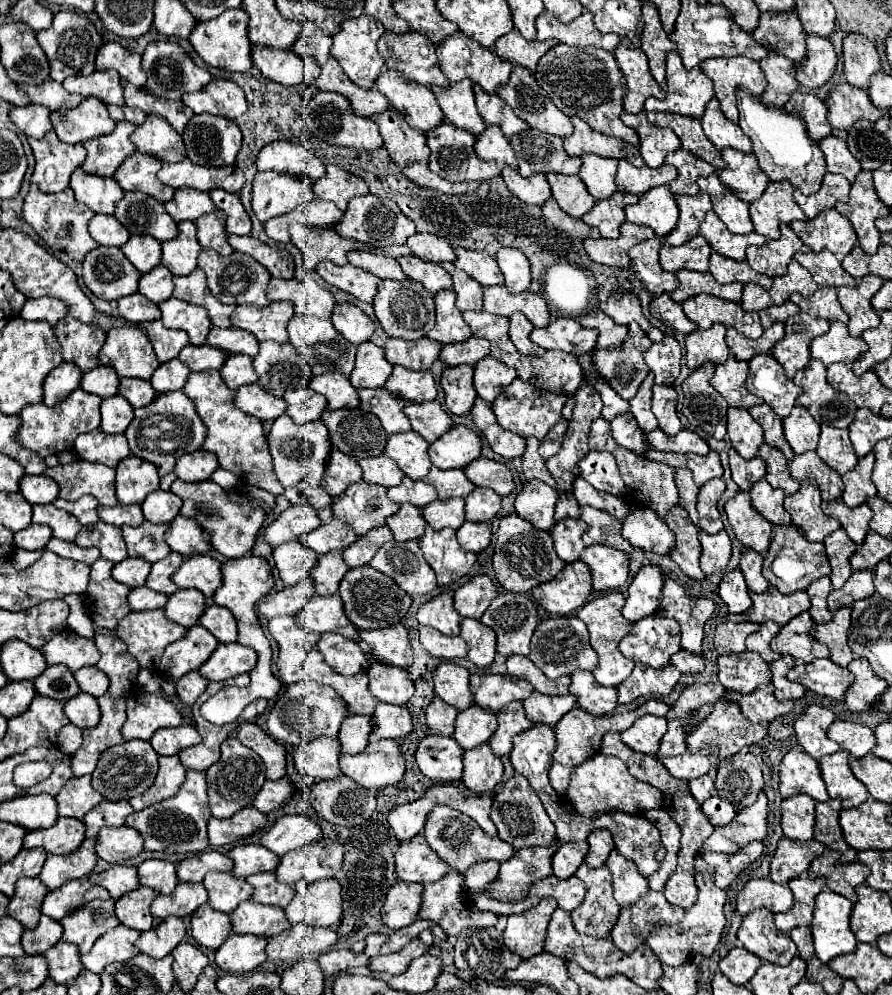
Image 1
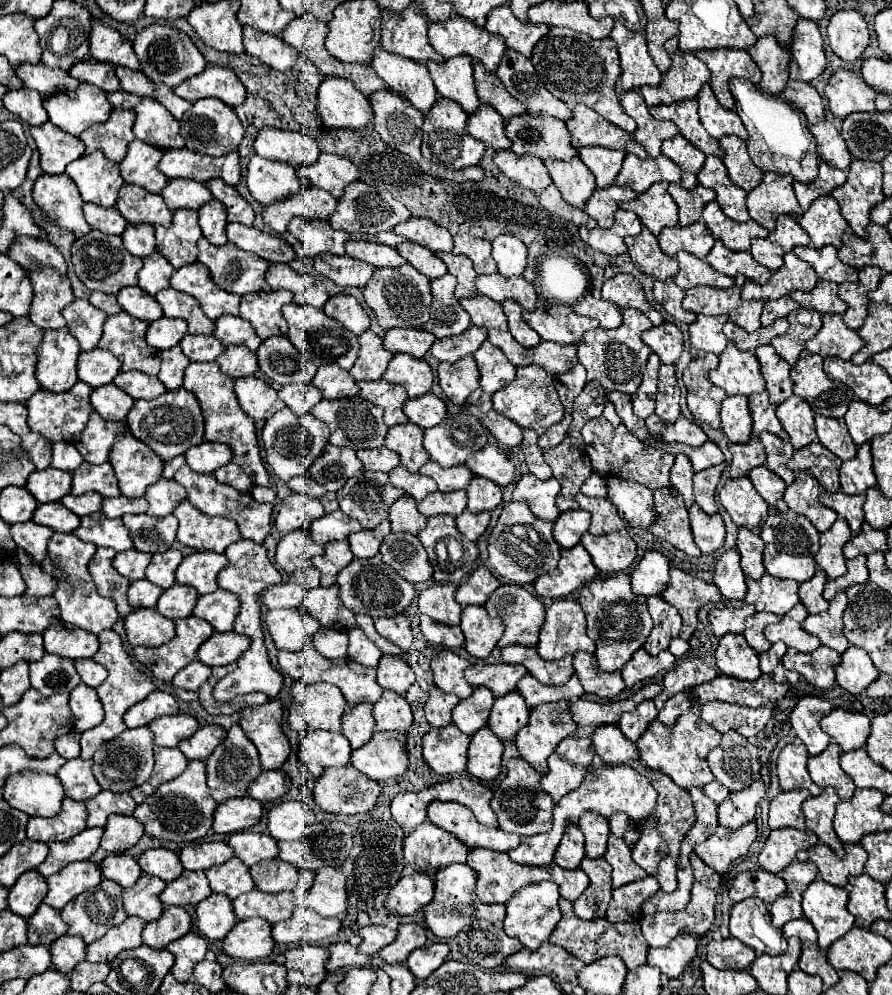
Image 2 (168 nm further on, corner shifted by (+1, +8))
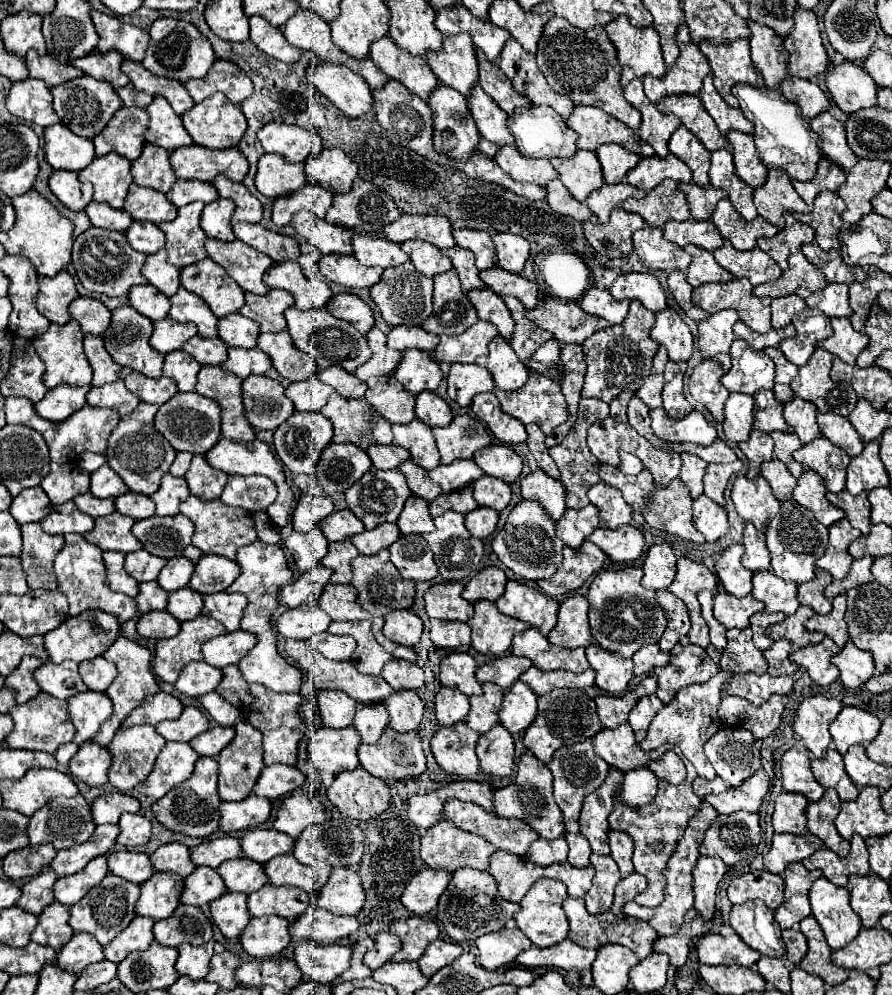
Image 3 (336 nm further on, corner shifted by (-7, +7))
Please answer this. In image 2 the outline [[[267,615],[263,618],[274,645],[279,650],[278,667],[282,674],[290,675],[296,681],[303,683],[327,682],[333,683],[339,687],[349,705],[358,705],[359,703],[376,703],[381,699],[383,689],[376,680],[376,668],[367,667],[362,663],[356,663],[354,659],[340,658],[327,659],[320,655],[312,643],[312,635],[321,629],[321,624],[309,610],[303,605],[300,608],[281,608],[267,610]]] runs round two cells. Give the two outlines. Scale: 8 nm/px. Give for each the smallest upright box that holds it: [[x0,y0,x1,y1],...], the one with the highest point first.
[[263,605,321,652],[278,639,384,705]]

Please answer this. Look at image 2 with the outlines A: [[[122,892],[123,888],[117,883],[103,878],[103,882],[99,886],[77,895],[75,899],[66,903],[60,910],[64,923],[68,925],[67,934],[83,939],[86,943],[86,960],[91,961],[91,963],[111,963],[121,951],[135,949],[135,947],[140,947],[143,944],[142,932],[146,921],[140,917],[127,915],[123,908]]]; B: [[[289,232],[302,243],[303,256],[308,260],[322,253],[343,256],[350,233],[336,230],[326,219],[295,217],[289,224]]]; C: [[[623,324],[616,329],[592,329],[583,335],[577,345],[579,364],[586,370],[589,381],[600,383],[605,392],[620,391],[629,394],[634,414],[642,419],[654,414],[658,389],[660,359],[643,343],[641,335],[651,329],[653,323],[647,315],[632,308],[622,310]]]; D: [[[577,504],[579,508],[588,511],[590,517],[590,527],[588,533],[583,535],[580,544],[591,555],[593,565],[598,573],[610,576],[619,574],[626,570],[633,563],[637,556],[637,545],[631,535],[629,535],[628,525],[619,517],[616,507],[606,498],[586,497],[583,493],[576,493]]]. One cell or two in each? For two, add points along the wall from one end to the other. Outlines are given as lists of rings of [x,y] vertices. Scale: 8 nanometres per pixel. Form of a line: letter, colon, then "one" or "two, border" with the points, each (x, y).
A: two, border (127, 915), (118, 925), (113, 926), (100, 937), (86, 945)
B: one
C: two, border (651, 352), (647, 357), (638, 386), (629, 395)
D: two, border (627, 528), (623, 527), (620, 530), (602, 535), (588, 532)

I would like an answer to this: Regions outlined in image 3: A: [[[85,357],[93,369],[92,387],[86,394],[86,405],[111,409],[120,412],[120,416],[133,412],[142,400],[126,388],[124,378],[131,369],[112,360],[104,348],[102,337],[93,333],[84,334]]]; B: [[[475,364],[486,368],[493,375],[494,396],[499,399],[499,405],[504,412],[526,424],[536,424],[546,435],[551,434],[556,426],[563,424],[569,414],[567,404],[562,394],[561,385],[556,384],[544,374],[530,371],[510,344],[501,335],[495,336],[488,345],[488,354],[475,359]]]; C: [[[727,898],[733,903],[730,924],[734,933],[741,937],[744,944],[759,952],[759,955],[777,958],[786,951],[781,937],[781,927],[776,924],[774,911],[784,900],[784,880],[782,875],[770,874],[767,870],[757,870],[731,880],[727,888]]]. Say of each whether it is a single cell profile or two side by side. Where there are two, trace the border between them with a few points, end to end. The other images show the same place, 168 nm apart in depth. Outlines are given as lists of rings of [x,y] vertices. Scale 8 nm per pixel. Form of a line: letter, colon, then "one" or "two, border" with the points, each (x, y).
A: two, border (123, 380), (116, 379), (111, 383), (92, 386)
B: two, border (530, 371), (526, 382), (517, 389), (505, 390), (495, 388)
C: two, border (733, 905), (749, 899), (759, 899), (767, 908), (773, 911)

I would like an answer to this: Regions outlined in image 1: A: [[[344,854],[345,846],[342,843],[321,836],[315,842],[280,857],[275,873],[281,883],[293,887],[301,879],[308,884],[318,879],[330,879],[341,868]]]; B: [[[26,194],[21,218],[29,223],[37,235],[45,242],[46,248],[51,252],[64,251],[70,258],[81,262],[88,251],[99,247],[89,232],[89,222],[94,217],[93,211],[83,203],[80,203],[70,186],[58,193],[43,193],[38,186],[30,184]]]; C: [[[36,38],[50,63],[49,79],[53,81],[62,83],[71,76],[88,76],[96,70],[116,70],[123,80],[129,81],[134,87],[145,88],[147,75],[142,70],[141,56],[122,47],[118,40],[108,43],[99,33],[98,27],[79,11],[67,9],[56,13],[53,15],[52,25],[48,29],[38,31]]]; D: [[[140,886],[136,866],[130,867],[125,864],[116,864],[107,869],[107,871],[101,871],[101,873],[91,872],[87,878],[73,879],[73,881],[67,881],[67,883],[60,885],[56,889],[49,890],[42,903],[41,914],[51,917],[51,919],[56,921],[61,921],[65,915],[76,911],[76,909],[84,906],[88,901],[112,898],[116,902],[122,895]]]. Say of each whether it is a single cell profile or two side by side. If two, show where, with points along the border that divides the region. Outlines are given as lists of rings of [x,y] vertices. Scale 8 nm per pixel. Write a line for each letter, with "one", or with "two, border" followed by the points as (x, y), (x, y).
A: one
B: one
C: two, border (105, 40), (95, 54), (94, 65), (96, 69)
D: two, border (87, 879), (100, 884), (111, 897)

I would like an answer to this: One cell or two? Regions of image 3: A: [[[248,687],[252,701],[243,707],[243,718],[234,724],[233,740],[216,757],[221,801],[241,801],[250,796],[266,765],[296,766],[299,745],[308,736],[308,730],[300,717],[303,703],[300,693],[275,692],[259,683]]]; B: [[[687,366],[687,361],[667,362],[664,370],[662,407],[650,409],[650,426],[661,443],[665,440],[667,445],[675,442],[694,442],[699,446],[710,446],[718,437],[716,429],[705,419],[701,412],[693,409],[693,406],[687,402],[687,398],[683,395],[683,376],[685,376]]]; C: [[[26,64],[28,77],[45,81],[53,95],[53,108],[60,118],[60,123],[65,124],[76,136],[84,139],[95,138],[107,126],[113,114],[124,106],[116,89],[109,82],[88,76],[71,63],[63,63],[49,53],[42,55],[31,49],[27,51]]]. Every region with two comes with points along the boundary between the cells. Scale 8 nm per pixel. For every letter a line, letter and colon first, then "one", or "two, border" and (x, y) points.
A: two, border (243, 718), (246, 718), (260, 732), (263, 751), (262, 759), (266, 764)
B: two, border (662, 407), (669, 415), (676, 418), (687, 415), (693, 410)
C: two, border (83, 74), (64, 80), (61, 83), (56, 83), (49, 88)

